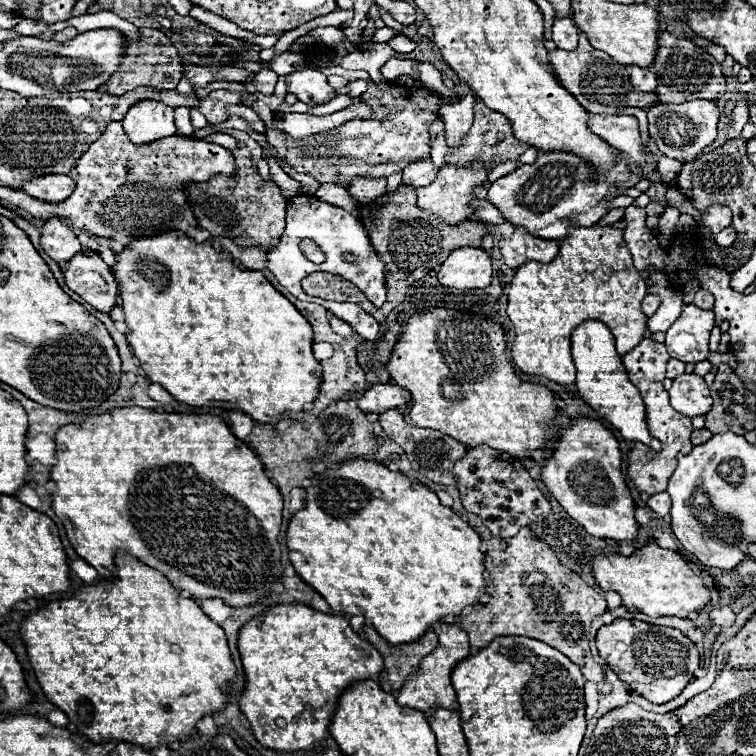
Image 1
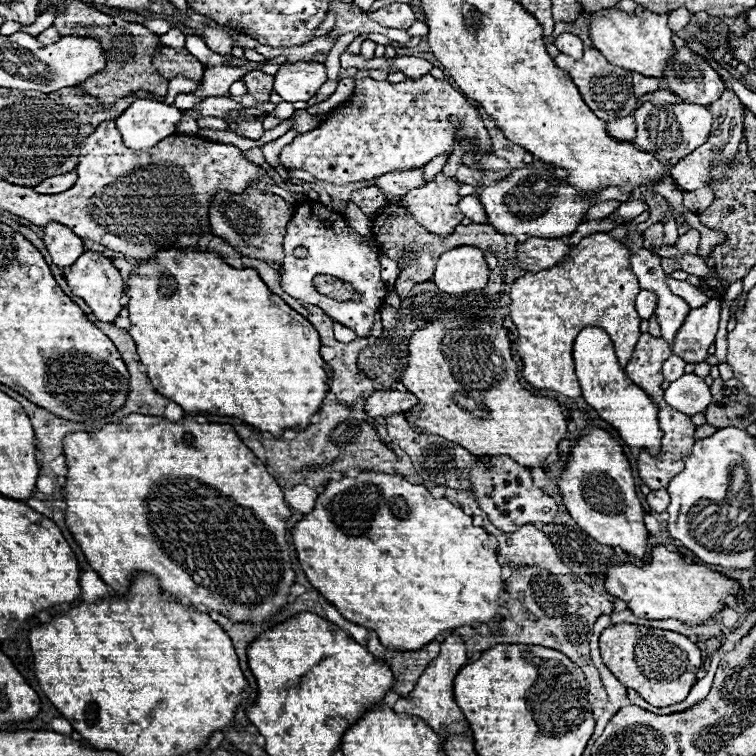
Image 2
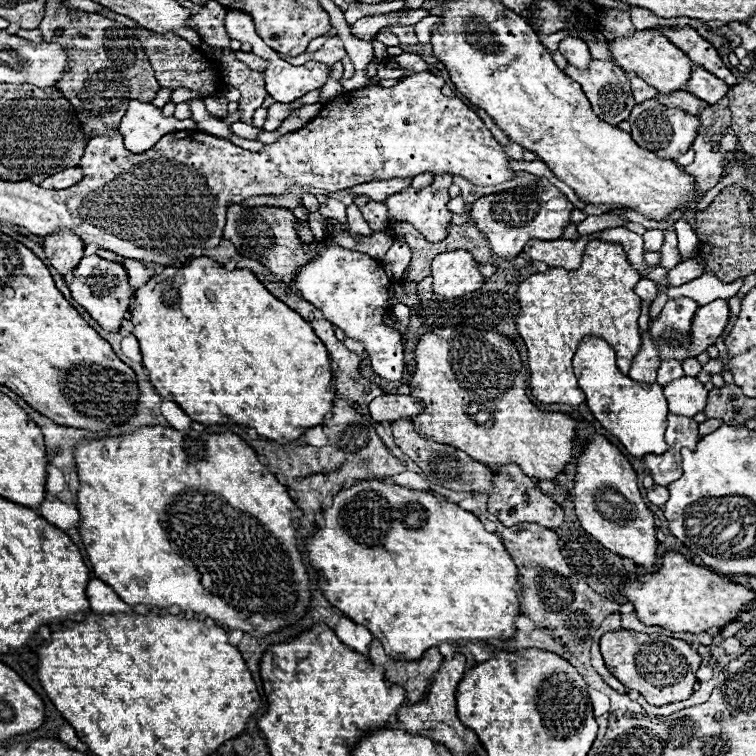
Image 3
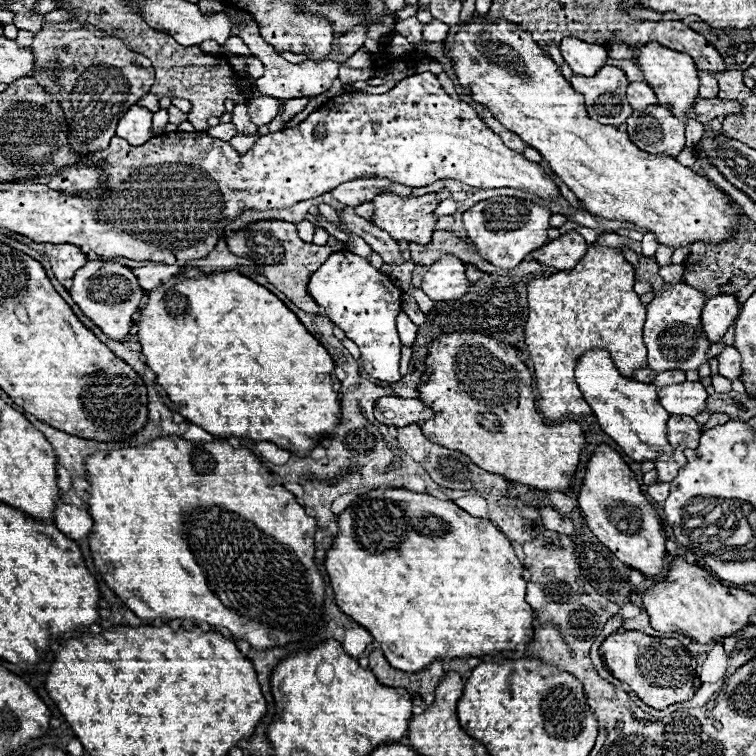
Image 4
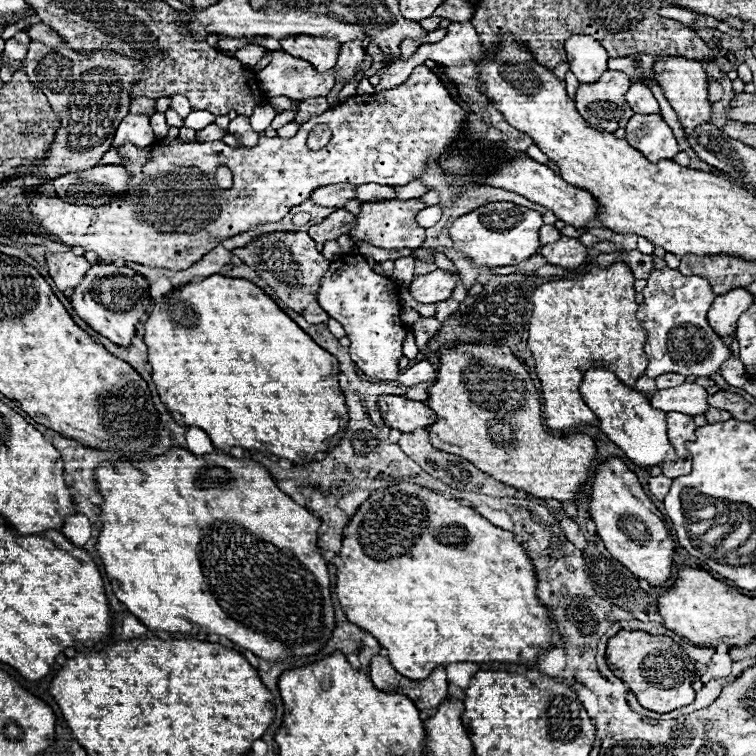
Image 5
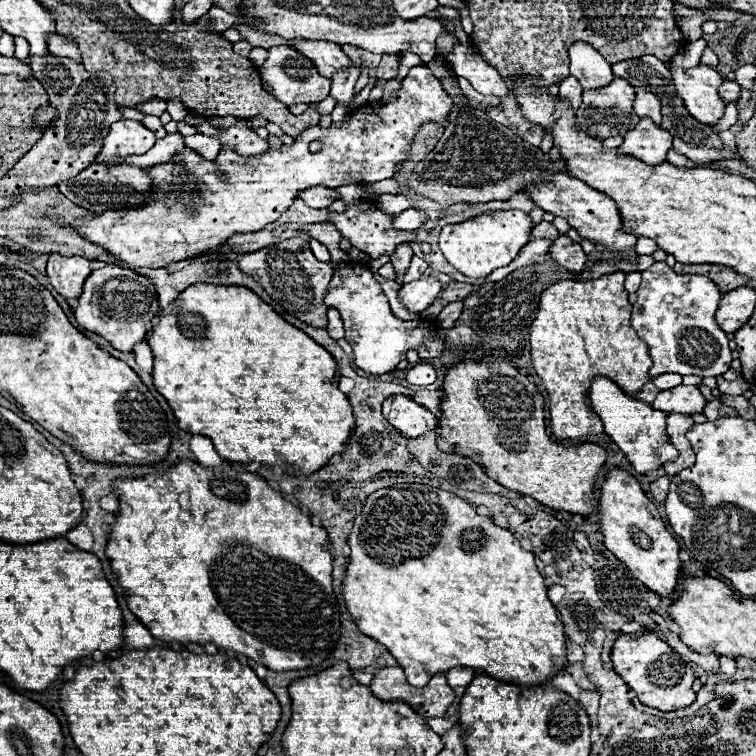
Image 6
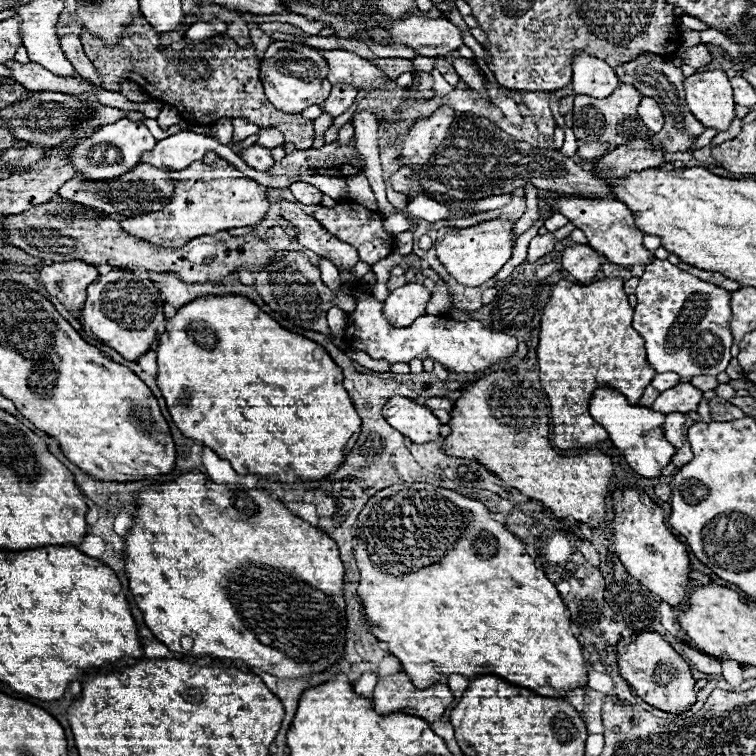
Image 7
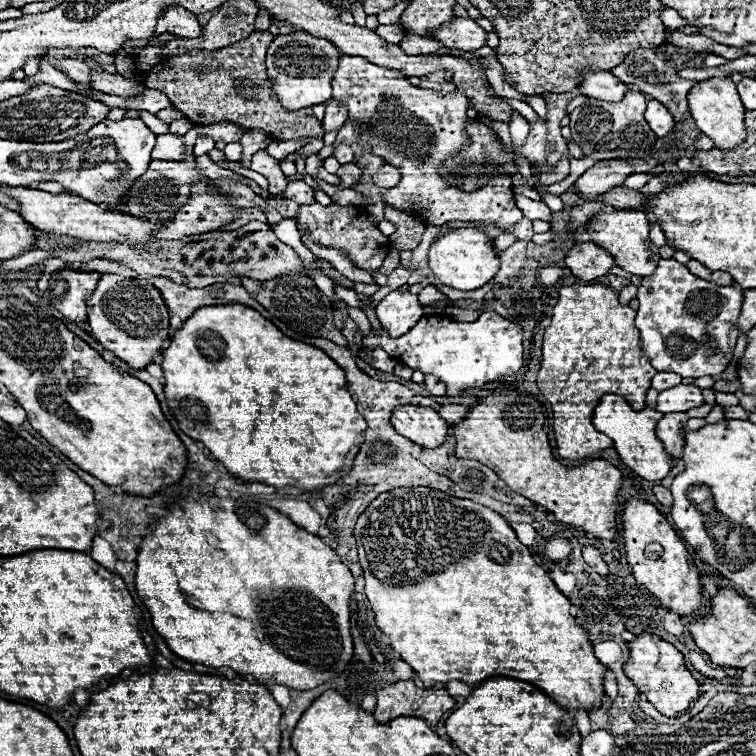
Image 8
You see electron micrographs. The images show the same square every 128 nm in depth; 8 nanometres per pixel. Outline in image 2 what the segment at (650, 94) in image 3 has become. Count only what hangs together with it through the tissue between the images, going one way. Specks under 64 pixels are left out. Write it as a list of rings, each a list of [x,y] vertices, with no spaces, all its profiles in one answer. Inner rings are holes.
[[[632,72],[632,80],[634,80],[634,94],[636,96],[658,90],[658,78],[648,78],[648,76],[642,76],[638,72]]]

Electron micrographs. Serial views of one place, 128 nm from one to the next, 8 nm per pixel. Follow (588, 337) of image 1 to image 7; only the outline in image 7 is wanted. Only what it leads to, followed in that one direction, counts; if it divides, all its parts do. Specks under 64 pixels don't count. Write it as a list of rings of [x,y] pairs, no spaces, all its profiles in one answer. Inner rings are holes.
[[[608,386],[596,388],[596,392],[590,398],[590,414],[600,426],[608,430],[610,440],[624,454],[630,468],[644,478],[658,478],[660,470],[668,466],[670,458],[676,454],[676,448],[664,438],[664,432],[662,432],[664,414],[652,408],[628,404],[628,400],[614,388],[608,388]]]

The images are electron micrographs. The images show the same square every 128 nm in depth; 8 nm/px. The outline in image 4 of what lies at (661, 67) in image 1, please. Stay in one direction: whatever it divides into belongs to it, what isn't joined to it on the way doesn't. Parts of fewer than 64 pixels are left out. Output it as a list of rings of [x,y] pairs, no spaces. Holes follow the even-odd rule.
[[[700,72],[700,88],[698,88],[698,96],[700,98],[718,98],[718,82],[710,72]]]

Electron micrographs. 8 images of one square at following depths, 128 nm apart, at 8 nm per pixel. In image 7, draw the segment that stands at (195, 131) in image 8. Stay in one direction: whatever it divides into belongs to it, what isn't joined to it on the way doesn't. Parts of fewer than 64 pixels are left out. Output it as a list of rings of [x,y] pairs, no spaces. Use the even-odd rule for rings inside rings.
[[[234,120],[234,142],[242,141],[258,132],[260,132],[260,128],[256,124],[246,122],[246,120]]]

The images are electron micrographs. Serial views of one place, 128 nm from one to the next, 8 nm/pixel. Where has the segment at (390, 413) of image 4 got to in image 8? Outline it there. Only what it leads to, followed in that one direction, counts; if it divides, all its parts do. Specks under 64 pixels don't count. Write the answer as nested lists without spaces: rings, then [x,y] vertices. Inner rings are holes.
[[[396,406],[390,422],[400,436],[422,448],[436,448],[448,438],[448,424],[428,406]]]

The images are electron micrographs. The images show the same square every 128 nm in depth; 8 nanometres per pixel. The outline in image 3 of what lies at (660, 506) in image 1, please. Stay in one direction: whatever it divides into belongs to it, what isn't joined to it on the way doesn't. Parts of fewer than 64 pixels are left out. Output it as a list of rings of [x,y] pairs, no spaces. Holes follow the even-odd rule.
[[[652,486],[648,488],[648,500],[654,504],[654,506],[664,506],[666,500],[668,500],[668,488],[666,486]]]

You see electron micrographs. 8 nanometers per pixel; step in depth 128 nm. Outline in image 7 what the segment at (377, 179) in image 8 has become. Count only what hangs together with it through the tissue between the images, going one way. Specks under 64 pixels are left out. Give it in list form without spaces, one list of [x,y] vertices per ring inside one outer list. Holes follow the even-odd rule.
[[[472,112],[456,114],[454,122],[450,124],[448,138],[438,146],[428,164],[424,164],[418,172],[402,166],[392,176],[392,188],[396,192],[412,198],[420,194],[430,194],[434,198],[436,194],[440,194],[444,200],[480,200],[490,196],[514,194],[516,188],[524,188],[526,184],[532,184],[540,190],[564,194],[612,196],[604,180],[582,170],[582,166],[576,164],[572,158],[562,156],[558,150],[534,148],[528,142],[518,142],[496,124],[492,124],[488,118],[476,116]]]

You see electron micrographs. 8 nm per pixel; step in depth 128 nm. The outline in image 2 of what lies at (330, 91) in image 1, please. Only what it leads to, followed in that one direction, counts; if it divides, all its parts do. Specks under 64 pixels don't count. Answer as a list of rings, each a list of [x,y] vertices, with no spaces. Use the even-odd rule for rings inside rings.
[[[296,62],[282,66],[274,76],[274,92],[286,102],[310,100],[326,82],[326,68],[316,62]]]

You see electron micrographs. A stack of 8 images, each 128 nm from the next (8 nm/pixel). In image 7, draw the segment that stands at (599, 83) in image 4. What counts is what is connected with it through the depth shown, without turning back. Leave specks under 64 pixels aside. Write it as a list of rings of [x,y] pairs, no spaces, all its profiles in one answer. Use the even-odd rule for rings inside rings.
[[[620,82],[620,86],[608,98],[592,98],[592,96],[576,96],[574,98],[574,134],[582,142],[610,142],[614,146],[622,146],[640,134],[648,134],[648,128],[642,124],[636,114],[636,106],[640,104],[640,92],[634,86]]]

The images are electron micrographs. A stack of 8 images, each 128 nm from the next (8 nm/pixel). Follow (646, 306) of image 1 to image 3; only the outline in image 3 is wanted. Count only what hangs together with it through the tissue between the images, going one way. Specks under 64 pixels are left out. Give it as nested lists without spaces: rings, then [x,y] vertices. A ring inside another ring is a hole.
[[[642,278],[640,282],[638,282],[638,286],[636,286],[636,290],[634,290],[636,294],[638,294],[638,298],[642,300],[642,302],[654,302],[656,300],[656,296],[658,296],[658,286],[652,282],[652,280],[648,280],[648,278]]]

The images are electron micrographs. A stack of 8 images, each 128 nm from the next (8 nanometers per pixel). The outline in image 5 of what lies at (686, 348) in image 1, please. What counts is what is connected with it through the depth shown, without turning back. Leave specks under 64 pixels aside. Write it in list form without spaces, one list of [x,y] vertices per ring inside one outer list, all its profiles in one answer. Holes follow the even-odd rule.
[[[730,290],[726,294],[720,294],[714,298],[710,310],[708,310],[708,324],[720,338],[734,334],[736,322],[740,314],[752,304],[752,294],[746,290]]]

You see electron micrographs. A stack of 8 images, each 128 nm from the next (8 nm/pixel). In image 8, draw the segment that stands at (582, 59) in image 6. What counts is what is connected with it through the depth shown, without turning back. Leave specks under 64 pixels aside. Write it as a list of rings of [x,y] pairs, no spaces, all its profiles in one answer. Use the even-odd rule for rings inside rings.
[[[592,66],[592,68],[584,68],[584,76],[578,84],[578,90],[580,90],[580,94],[584,94],[588,98],[618,102],[620,98],[624,98],[624,92],[628,88],[608,70],[600,70],[600,68]]]

